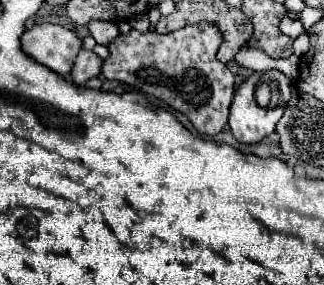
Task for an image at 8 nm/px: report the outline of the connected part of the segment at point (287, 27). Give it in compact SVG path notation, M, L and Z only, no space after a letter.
M283 17L283 19L281 19L281 31L283 31L285 35L289 35L291 39L295 39L297 35L303 33L303 25L301 25L301 21L291 21L289 17Z

